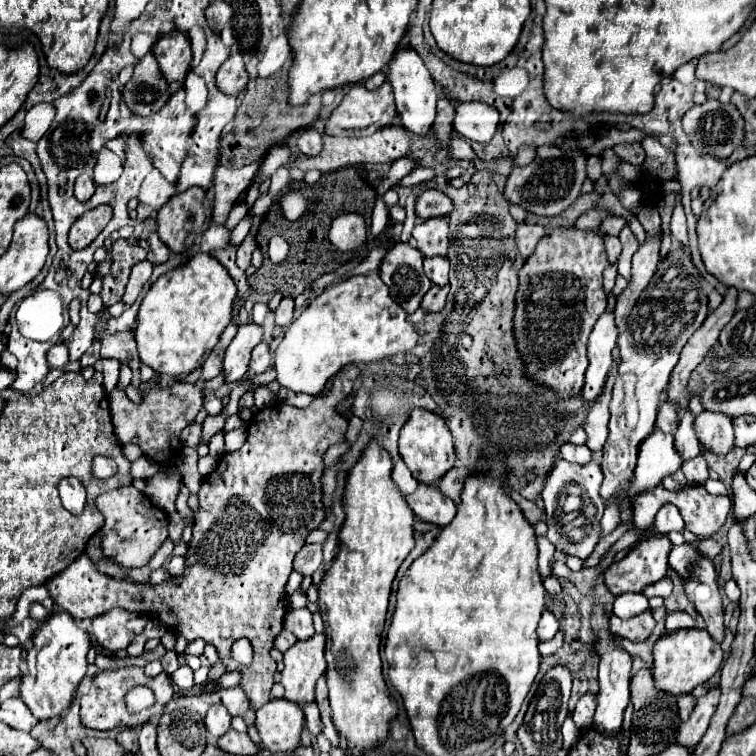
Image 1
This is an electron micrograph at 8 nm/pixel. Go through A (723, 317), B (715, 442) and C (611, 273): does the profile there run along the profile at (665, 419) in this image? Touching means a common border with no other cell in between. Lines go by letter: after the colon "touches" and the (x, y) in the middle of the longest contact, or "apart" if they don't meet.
A: touches (675, 401)
B: apart
C: apart

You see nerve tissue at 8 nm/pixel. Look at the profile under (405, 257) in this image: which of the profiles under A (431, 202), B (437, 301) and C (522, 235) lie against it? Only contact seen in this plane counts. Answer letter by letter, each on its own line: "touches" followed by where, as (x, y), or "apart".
A: apart
B: touches (425, 294)
C: apart

